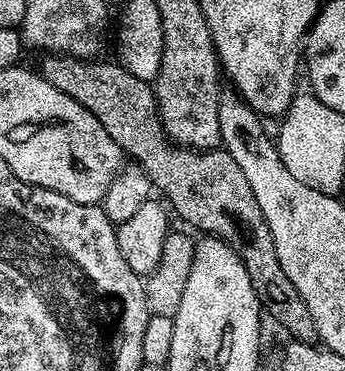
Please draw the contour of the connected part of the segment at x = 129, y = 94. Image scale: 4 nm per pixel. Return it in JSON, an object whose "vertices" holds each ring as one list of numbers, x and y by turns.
{"vertices":[[48,54,42,58,43,62,41,66,38,66,40,75,49,83,52,84,56,89,61,90,64,94,68,94,70,98,75,98,76,102,80,102,82,106,104,126,104,130,108,131,111,135,112,140,116,142,123,150,123,153,132,159,135,163,143,169,145,174,150,180,151,187,158,193,163,194,162,197,167,205,171,208,171,211,177,216,177,214,182,218,183,222,189,226,191,229,199,228,202,234,207,237,213,238,215,240,222,240,228,246,232,246,232,250,238,252,238,256,244,262,244,270,248,270,248,278,252,278,252,290,256,290,256,298,259,304,263,305,265,311,283,328,284,331,290,335,297,343,300,344,311,344,313,345,315,341,318,340,318,331,316,330,316,322,312,322,312,313,308,311,308,306,304,306,304,298,300,298,300,290,296,290,296,286,292,286,292,282,288,279,288,274,284,274,284,269,280,267,280,258,276,258,276,242,272,238,272,230,268,230,268,222,264,222,264,214,260,210,260,206,256,202,256,197,252,194,252,186,248,186,248,178,244,178,244,173,241,172,240,166,236,166,236,162,232,162,232,154,228,154,225,150,195,150,193,148,183,148,181,146,174,145,166,136,166,132,163,129,162,120,159,117,158,110,158,100,155,98,153,85,144,79,137,78,130,74,119,63,113,62,110,64,104,62,105,60,91,60,83,57,76,56,64,56,61,54]]}

